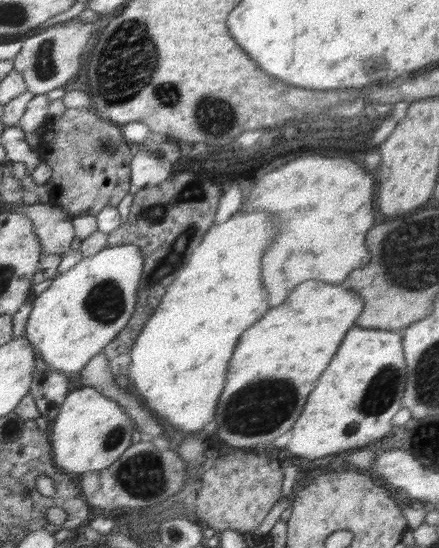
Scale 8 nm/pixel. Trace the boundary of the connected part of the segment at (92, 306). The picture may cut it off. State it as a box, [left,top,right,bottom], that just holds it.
[26,245,144,375]

